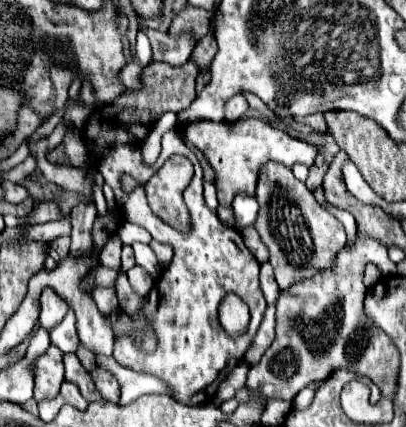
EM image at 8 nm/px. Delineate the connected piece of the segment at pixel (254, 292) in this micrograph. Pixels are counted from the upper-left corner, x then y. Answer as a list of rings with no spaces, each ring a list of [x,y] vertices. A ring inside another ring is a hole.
[[[170,129],[162,135],[162,151],[160,151],[160,157],[156,159],[154,165],[144,165],[142,161],[142,149],[140,145],[134,145],[134,143],[128,143],[128,145],[110,145],[98,159],[96,159],[96,169],[98,173],[104,177],[104,181],[114,189],[115,199],[123,209],[124,218],[129,222],[136,223],[145,228],[149,233],[152,233],[152,237],[156,241],[162,241],[162,243],[168,243],[174,247],[174,259],[172,263],[162,271],[160,279],[158,279],[158,287],[154,287],[150,291],[148,297],[144,297],[144,309],[134,315],[134,323],[138,323],[138,327],[144,327],[146,323],[150,323],[152,327],[156,327],[156,335],[160,339],[158,343],[158,349],[152,353],[152,355],[146,355],[142,351],[138,351],[134,347],[134,343],[130,343],[128,339],[116,339],[114,343],[114,359],[122,365],[122,367],[128,367],[128,369],[134,369],[138,373],[152,373],[156,375],[158,379],[162,379],[166,385],[168,385],[168,395],[174,397],[178,403],[184,403],[184,405],[200,405],[200,403],[206,403],[210,401],[210,397],[214,397],[218,385],[226,379],[228,371],[230,371],[230,357],[234,355],[236,357],[236,365],[240,361],[240,357],[244,355],[244,349],[252,343],[254,335],[256,335],[256,329],[264,317],[264,311],[266,311],[266,301],[264,301],[264,295],[262,295],[262,289],[260,289],[260,281],[258,281],[258,271],[260,271],[260,263],[256,261],[256,257],[246,249],[244,241],[242,241],[242,235],[236,231],[236,229],[230,229],[228,225],[224,225],[214,211],[210,211],[204,203],[204,195],[202,195],[202,167],[196,159],[196,155],[188,149],[188,145],[184,143],[182,135],[176,131],[176,129]],[[174,153],[180,153],[184,157],[188,157],[194,165],[194,177],[190,181],[190,185],[184,189],[184,201],[188,205],[188,211],[192,215],[192,231],[188,233],[178,233],[176,229],[172,229],[170,225],[166,225],[162,219],[158,219],[152,209],[148,207],[146,203],[146,191],[144,191],[144,183],[162,167],[162,163],[174,155]],[[120,175],[134,175],[142,187],[136,187],[130,194],[126,194],[122,189],[120,181]],[[226,293],[236,293],[242,301],[246,301],[248,309],[250,309],[250,323],[248,323],[248,329],[238,335],[236,339],[230,337],[220,321],[218,321],[218,307],[220,307],[220,301],[224,299]]]

